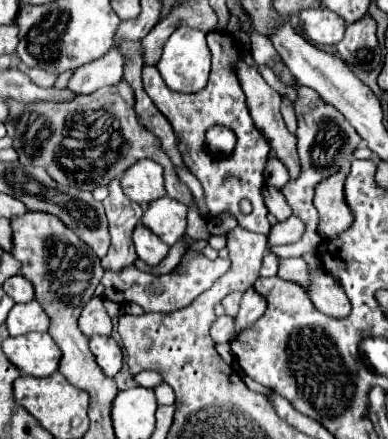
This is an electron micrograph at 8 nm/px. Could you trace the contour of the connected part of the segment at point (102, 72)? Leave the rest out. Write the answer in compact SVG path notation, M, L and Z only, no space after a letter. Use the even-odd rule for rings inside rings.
M113 47L105 53L105 57L101 55L99 59L75 69L67 89L71 89L77 95L85 95L85 93L93 93L105 85L117 85L123 79L125 63L127 63L125 53L117 47Z

